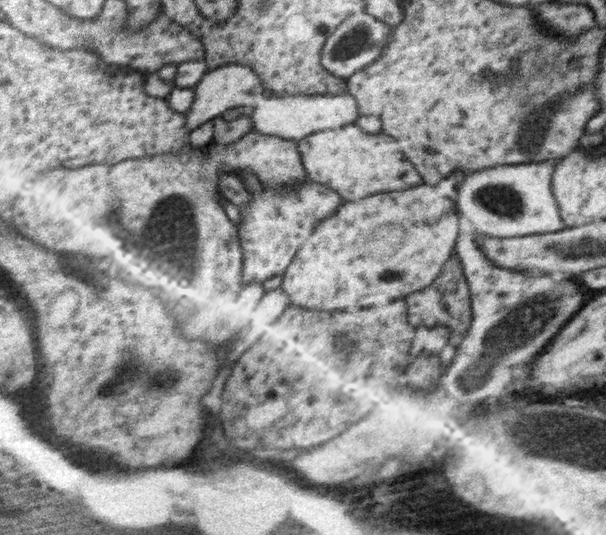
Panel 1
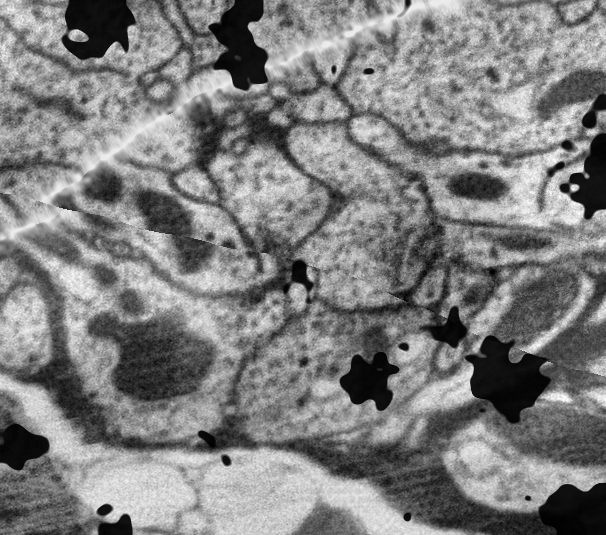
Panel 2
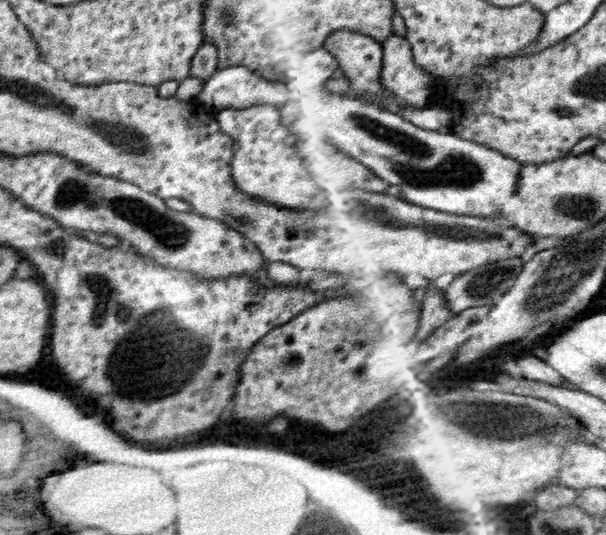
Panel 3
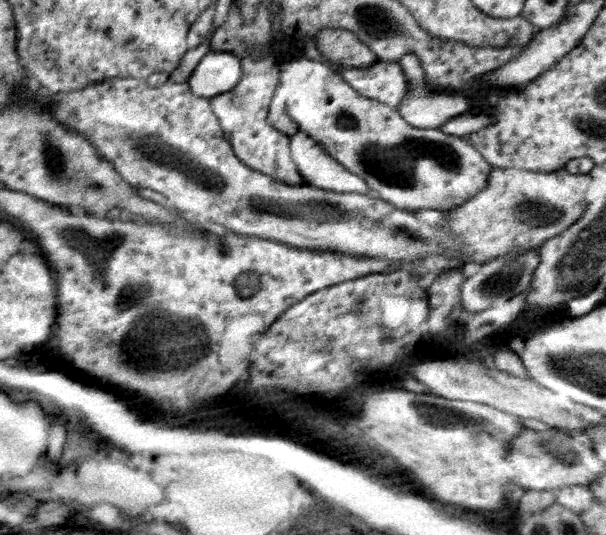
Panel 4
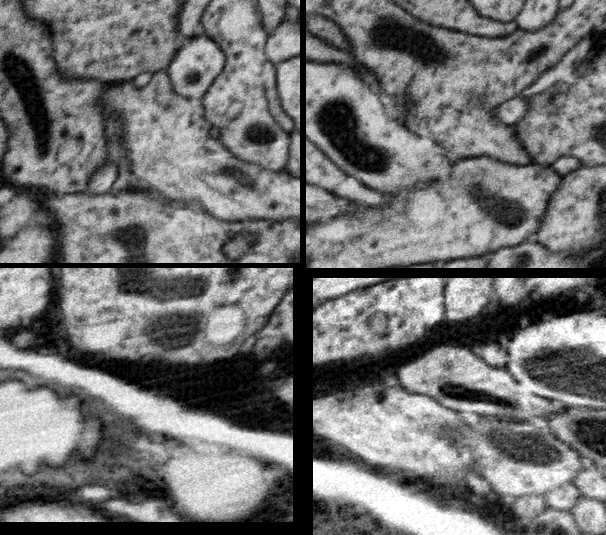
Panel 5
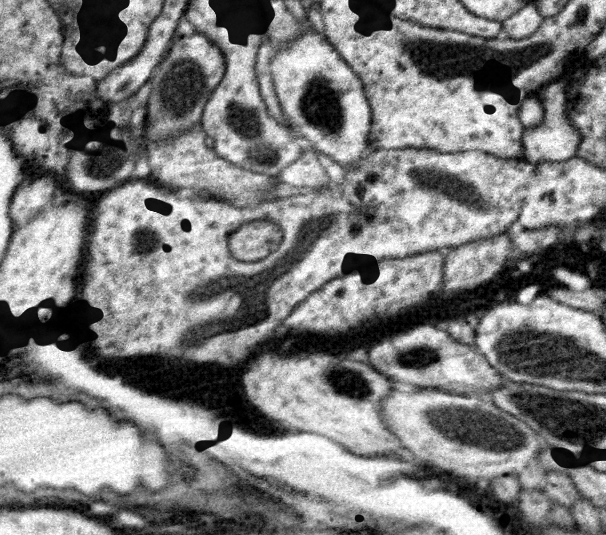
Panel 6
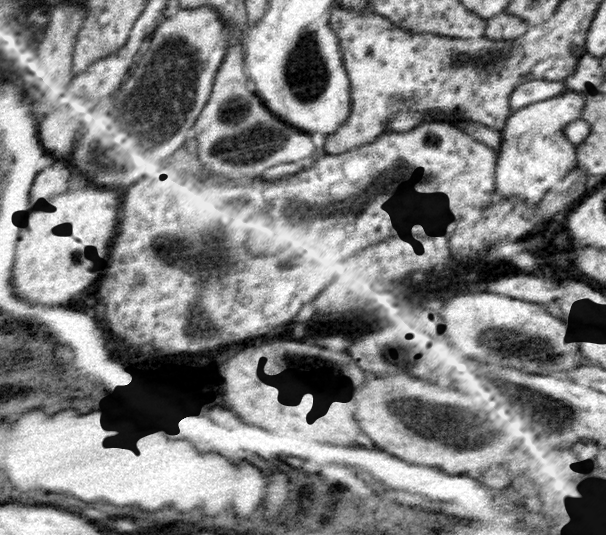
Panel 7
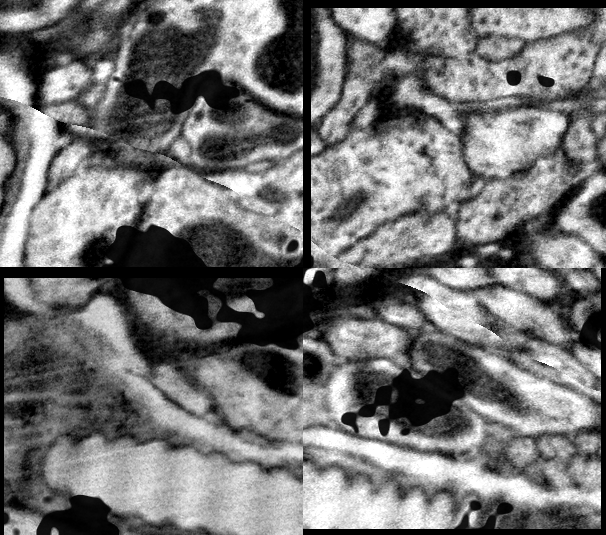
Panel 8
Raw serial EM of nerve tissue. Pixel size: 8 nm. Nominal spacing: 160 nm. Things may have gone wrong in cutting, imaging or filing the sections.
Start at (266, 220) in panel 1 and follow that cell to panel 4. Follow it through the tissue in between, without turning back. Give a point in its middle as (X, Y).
(245, 113)

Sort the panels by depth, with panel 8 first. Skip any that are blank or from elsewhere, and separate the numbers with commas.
8, 7, 6, 5, 4, 3, 2, 1

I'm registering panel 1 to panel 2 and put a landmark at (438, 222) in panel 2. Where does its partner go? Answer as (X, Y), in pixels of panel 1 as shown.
(438, 226)

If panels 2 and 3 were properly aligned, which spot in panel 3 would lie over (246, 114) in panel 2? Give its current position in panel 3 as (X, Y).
(255, 130)

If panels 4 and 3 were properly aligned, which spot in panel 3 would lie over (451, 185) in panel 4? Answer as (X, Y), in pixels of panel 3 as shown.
(447, 176)

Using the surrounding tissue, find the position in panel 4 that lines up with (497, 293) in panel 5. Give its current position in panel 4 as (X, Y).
(488, 283)

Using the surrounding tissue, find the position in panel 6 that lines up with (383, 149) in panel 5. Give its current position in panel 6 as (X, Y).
(381, 149)

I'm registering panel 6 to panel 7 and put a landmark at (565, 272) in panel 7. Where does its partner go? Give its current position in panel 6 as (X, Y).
(571, 277)

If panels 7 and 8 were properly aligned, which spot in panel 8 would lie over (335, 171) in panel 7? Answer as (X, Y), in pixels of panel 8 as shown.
(335, 177)

